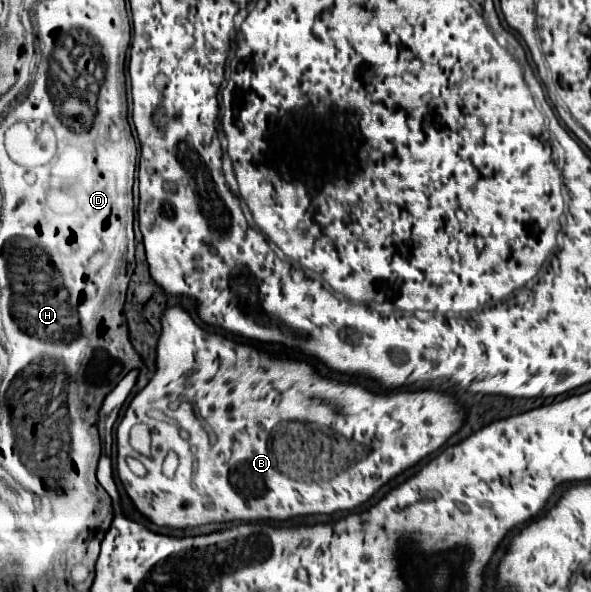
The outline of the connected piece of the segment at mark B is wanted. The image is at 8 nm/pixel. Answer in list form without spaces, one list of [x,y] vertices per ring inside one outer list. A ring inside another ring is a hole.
[[[176,306],[162,316],[154,380],[133,398],[117,427],[117,472],[136,508],[158,526],[190,528],[224,520],[286,520],[304,514],[332,514],[364,504],[384,482],[436,452],[460,428],[462,420],[464,412],[448,394],[434,390],[376,394],[358,384],[322,378],[302,358],[288,358],[286,354],[270,356],[236,344],[232,338],[224,338],[196,324],[188,312]],[[158,398],[174,398],[190,404],[216,434],[214,448],[218,450],[216,466],[220,470],[220,482],[218,490],[206,490],[208,494],[200,496],[200,500],[206,500],[204,504],[184,504],[174,492],[152,492],[152,478],[136,476],[126,464],[126,456],[136,456],[128,444],[128,430],[132,424],[144,422],[146,410],[158,409]]]

